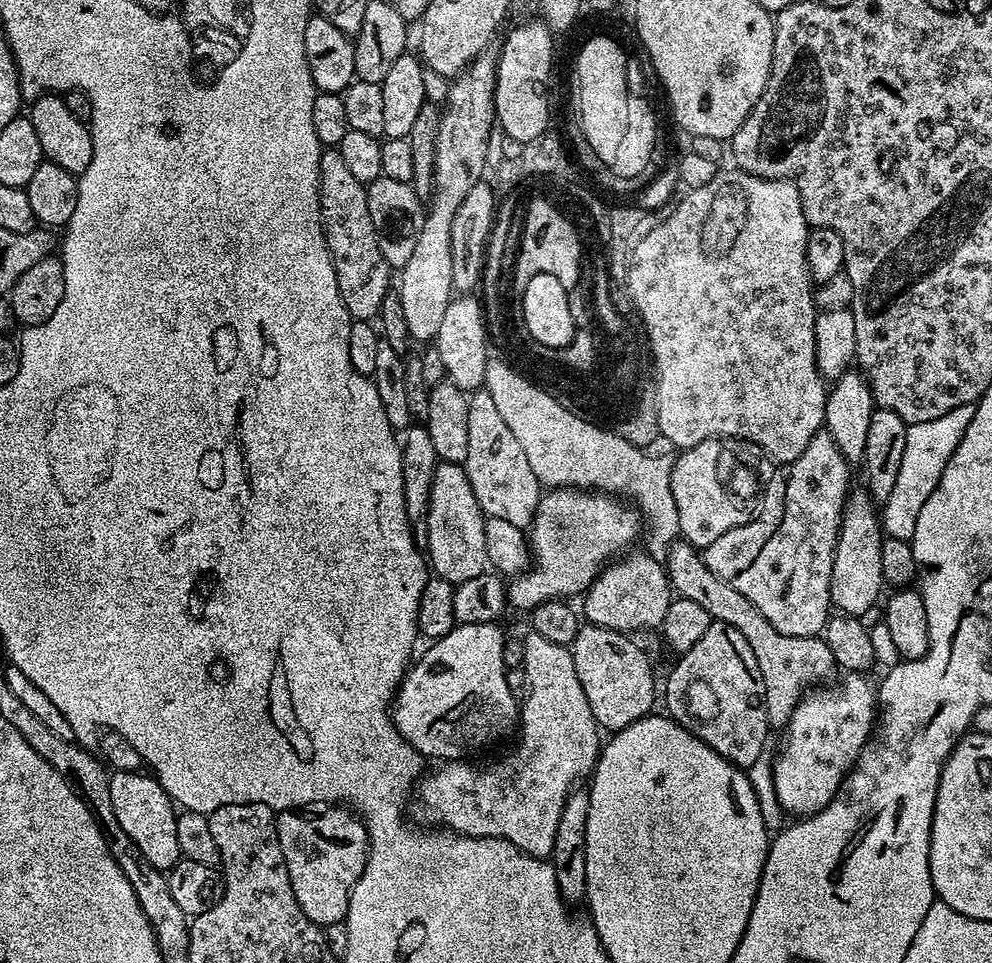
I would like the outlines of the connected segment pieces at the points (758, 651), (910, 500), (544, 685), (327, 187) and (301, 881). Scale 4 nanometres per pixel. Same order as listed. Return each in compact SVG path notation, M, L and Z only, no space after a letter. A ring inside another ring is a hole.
M676 542L668 551L666 561L668 581L673 586L677 597L685 596L690 602L698 602L710 614L713 620L721 620L734 630L742 630L742 638L750 642L750 650L758 658L758 670L762 670L764 683L764 705L769 725L773 729L783 729L794 710L800 705L800 697L805 695L819 680L824 680L837 667L834 654L830 654L830 646L820 636L787 636L778 634L770 622L734 586L730 586L710 566L704 564L704 557L697 549L687 542ZM812 684L812 685L811 685Z
M975 404L958 406L942 418L930 418L930 422L909 424L906 430L906 448L902 455L902 466L899 467L898 478L895 479L894 490L879 513L882 532L885 537L893 536L899 540L911 541L914 526L918 526L918 514L922 514L922 506L930 494L938 486L944 473L944 467L950 462L954 450L958 450L958 442L966 434L966 426L970 426L970 418L976 413Z
M529 631L527 635L523 637L523 668L528 679L528 691L518 712L520 745L493 768L479 768L464 760L441 763L437 772L429 776L427 773L419 781L418 792L420 788L425 814L432 820L441 820L447 831L457 832L459 836L502 838L526 854L548 858L552 854L554 838L558 834L558 818L562 818L566 798L579 785L576 783L595 769L600 758L602 732L586 702L586 690L582 690L582 682L578 682L578 670L574 670L571 651L565 645L552 644L550 638L542 638L542 634L537 632Z
M338 150L320 153L320 222L324 226L324 241L332 255L338 290L348 315L355 320L371 321L379 313L386 294L390 291L390 269L382 250L378 250L378 234L370 222L370 202L365 184L342 162Z
M332 806L317 812L320 812L317 816L304 816L308 814L301 814L296 810L276 813L278 846L282 846L282 858L290 874L290 886L294 886L294 898L298 898L298 906L302 906L302 914L306 914L310 922L321 926L339 925L348 915L352 888L366 866L368 829L364 827L364 822L359 815L340 806Z

